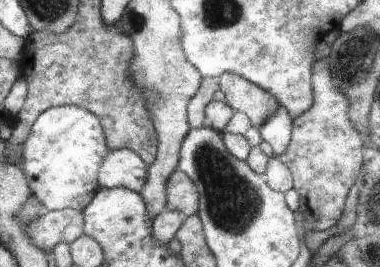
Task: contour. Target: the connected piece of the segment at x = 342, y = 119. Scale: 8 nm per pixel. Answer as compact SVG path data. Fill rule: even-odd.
M326 60L313 63L314 103L308 111L293 119L291 142L278 159L293 175L293 188L299 193L302 229L305 235L334 227L342 217L344 201L362 169L362 141L350 118L351 102L336 87Z

